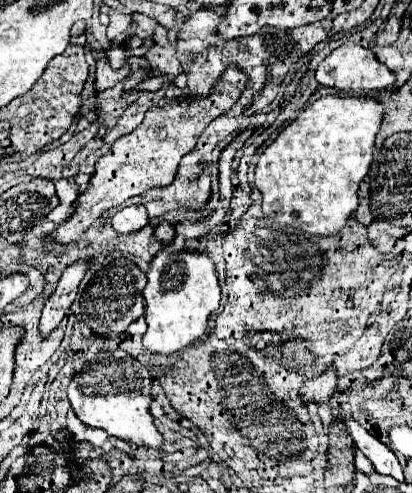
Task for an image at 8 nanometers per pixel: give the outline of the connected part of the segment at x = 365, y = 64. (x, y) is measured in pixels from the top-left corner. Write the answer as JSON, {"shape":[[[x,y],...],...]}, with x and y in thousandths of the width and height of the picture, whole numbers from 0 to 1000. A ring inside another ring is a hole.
{"shape":[[[830,91],[820,99],[811,99],[767,140],[767,164],[777,172],[806,176],[825,189],[850,189],[850,185],[898,185],[898,181],[932,181],[937,172],[956,168],[956,148],[927,132],[913,112],[893,99],[883,99],[879,91]]]}

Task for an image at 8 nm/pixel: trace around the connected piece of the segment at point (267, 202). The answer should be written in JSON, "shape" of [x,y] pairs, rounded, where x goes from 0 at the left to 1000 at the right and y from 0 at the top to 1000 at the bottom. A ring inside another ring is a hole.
{"shape":[[[782,197],[728,225],[723,241],[680,266],[621,331],[617,375],[636,391],[641,436],[680,456],[752,477],[820,477],[869,420],[869,375],[898,343],[908,278],[922,262],[927,229],[932,217],[898,197]]]}

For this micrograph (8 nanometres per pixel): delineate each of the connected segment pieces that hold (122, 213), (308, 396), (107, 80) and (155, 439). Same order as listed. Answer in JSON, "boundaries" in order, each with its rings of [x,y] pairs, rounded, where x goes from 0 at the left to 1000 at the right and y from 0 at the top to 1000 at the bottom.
{"boundaries":[[[[316,416],[291,424],[272,440],[272,460],[294,475],[311,475],[345,465],[359,454],[359,434],[354,420],[345,416]]],[[[796,748],[786,761],[748,769],[728,789],[728,805],[733,805],[738,822],[748,822],[748,817],[777,822],[791,809],[801,809],[811,793],[816,793],[816,748]]],[[[257,116],[235,120],[233,138],[233,168],[228,168],[228,185],[233,189],[274,176],[316,150],[316,136],[311,132],[301,132],[286,142],[272,140]]],[[[189,773],[189,781],[165,781],[165,809],[189,850],[214,866],[243,866],[272,886],[320,895],[345,907],[388,911],[398,899],[364,838],[364,781],[345,781],[345,789],[286,789],[286,797],[218,797],[218,789],[199,789],[199,773]]]]}

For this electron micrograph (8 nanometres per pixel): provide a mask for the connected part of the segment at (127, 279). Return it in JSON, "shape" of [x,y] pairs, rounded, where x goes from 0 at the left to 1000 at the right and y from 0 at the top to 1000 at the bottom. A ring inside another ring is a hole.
{"shape":[[[286,521],[262,538],[228,546],[218,570],[194,594],[194,643],[209,647],[209,659],[223,675],[243,684],[291,680],[350,635],[345,586],[354,578],[354,558],[306,521]]]}

